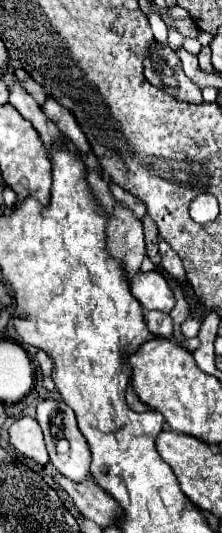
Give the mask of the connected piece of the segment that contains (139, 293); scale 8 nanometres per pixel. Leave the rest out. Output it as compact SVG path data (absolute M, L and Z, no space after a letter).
M139 270L129 280L129 288L131 288L131 294L141 302L141 306L145 310L161 310L161 312L169 314L171 308L175 306L173 292L157 270L153 270L153 272Z

